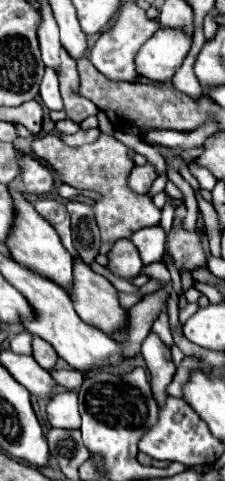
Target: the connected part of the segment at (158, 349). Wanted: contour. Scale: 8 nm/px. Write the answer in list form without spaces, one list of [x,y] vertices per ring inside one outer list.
[[[150,332],[148,338],[142,342],[142,356],[150,372],[150,384],[152,384],[154,398],[162,406],[166,400],[166,386],[172,382],[176,374],[170,348],[154,332]]]

